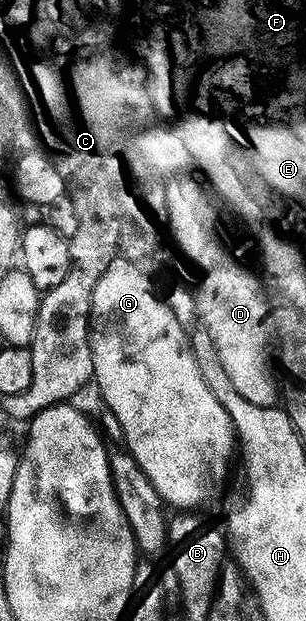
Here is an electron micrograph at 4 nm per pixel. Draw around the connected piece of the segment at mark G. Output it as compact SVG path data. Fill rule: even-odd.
M118 258L111 262L111 266L103 274L103 278L100 278L94 292L92 313L92 346L94 352L95 380L97 384L101 383L101 396L105 399L105 403L103 403L104 407L113 411L115 418L119 420L119 425L122 427L122 434L124 436L124 443L126 445L129 444L127 452L137 460L143 474L154 484L155 490L158 491L164 503L169 506L174 504L177 510L201 510L197 508L203 507L220 490L221 483L229 476L229 463L235 460L235 453L239 448L237 431L233 429L233 423L227 414L227 410L223 410L219 398L215 398L211 386L205 381L203 370L193 353L193 346L189 341L189 335L185 332L185 328L179 322L179 318L175 318L175 314L170 310L164 299L158 293L156 296L153 291L155 291L153 281L143 275L130 260L124 258Z

